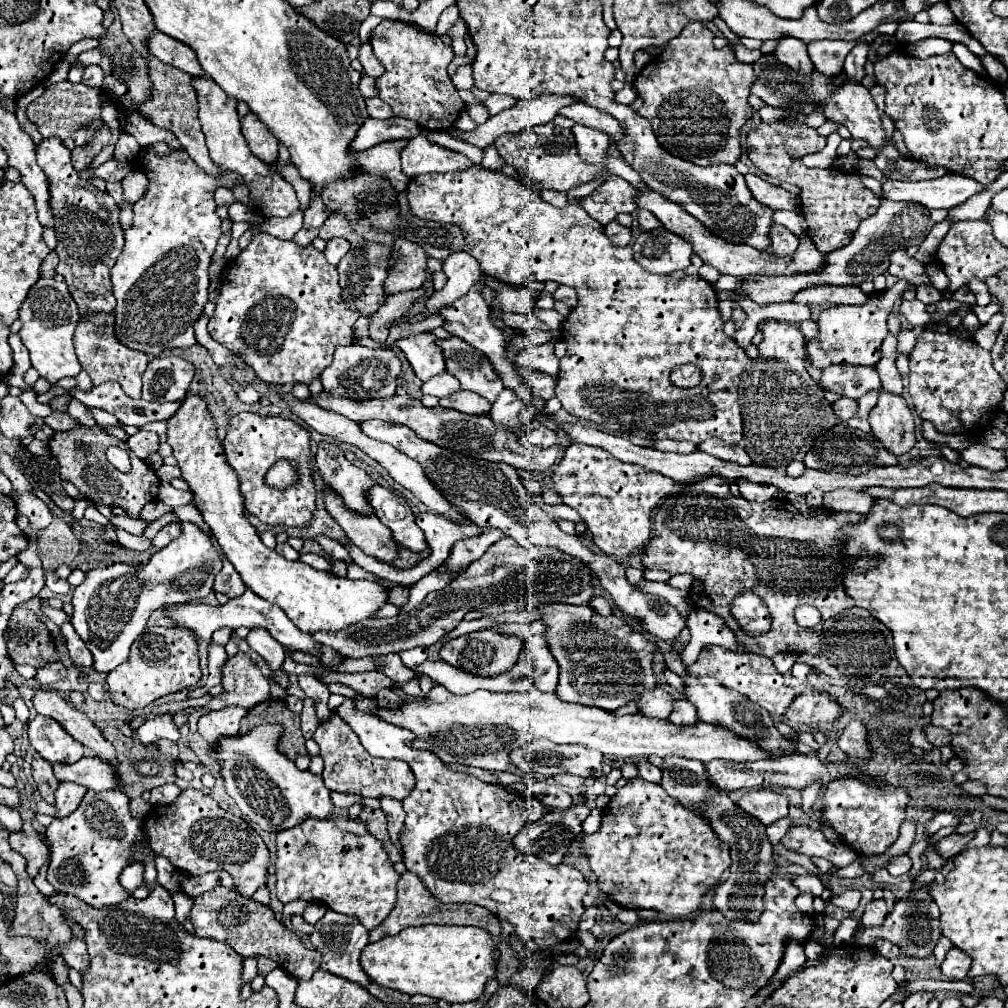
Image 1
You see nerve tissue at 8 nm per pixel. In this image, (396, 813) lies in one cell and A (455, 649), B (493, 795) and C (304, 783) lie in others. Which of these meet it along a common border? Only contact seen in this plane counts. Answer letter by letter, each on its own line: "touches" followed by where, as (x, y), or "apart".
A: apart
B: touches (402, 828)
C: apart

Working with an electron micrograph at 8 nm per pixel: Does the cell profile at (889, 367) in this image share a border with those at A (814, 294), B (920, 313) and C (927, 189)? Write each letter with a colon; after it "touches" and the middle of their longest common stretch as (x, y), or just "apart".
A: apart
B: apart
C: apart

